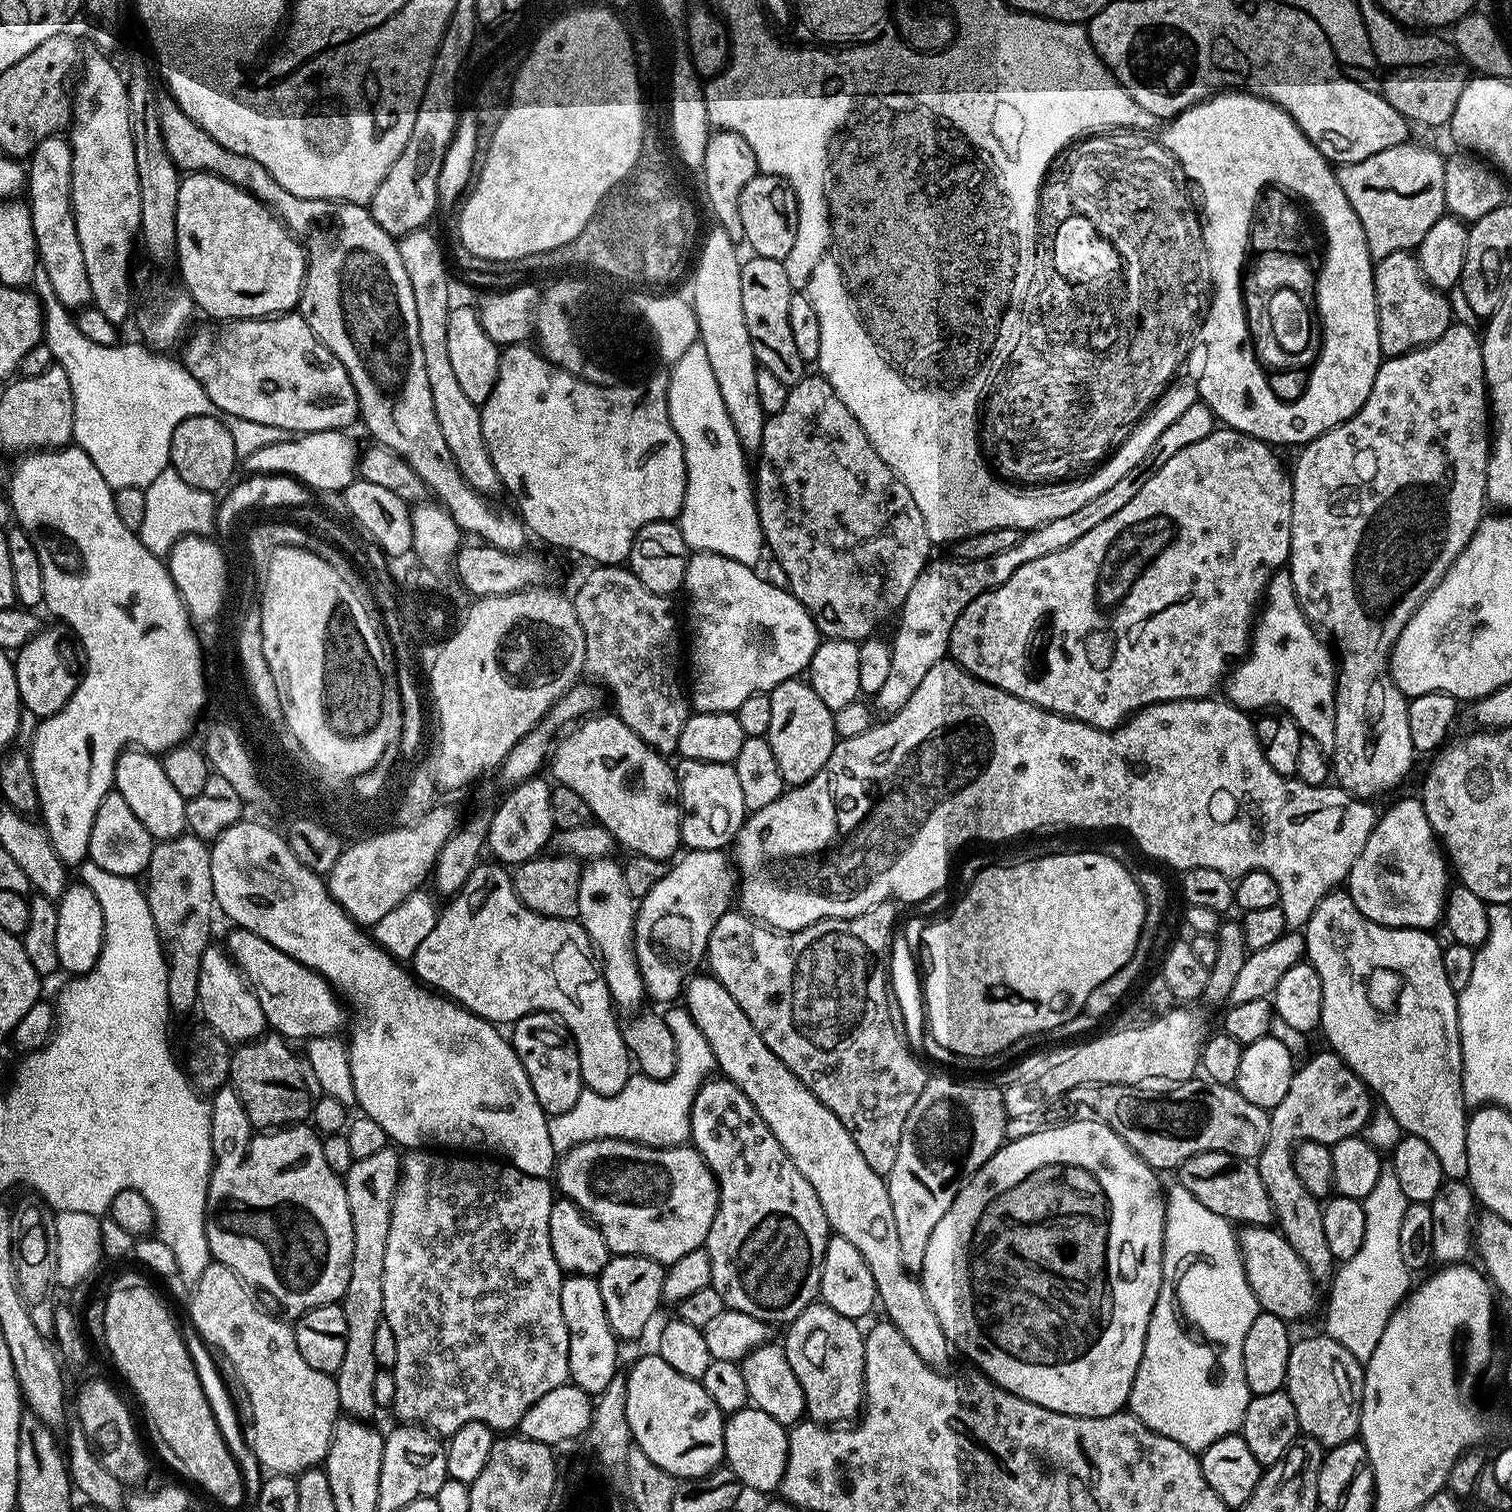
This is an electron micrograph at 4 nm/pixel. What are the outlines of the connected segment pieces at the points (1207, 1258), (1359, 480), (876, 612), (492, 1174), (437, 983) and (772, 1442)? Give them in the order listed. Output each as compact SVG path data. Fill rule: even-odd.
M1172 1182L1169 1188L1167 1185L1162 1286L1150 1318L1144 1357L1128 1396L1132 1415L1150 1430L1174 1438L1174 1442L1197 1454L1218 1442L1218 1438L1239 1433L1250 1399L1246 1370L1242 1370L1242 1342L1246 1330L1250 1330L1250 1322L1261 1311L1250 1282L1246 1282L1238 1232L1232 1221L1214 1214L1214 1210L1206 1210L1179 1182Z
M1453 322L1446 330L1446 334L1442 334L1442 338L1438 338L1433 344L1428 344L1425 348L1415 348L1412 352L1407 352L1401 356L1387 357L1387 359L1381 363L1378 374L1374 378L1374 386L1370 386L1370 398L1366 398L1364 405L1346 422L1342 422L1338 426L1326 430L1318 438L1314 438L1310 443L1303 445L1303 447L1299 449L1300 457L1296 460L1296 469L1291 469L1290 472L1292 477L1294 518L1290 518L1290 554L1288 555L1287 567L1291 571L1292 589L1296 595L1296 601L1299 602L1300 608L1304 611L1304 617L1306 617L1313 626L1319 626L1325 633L1328 631L1329 634L1332 635L1333 641L1331 640L1331 643L1334 645L1335 651L1338 653L1338 675L1336 677L1336 748L1330 754L1330 764L1334 769L1335 783L1339 785L1339 787L1346 789L1351 796L1376 798L1372 796L1380 796L1383 792L1390 791L1395 784L1402 783L1404 775L1406 775L1412 768L1414 753L1412 750L1412 743L1410 742L1410 722L1408 721L1409 697L1404 696L1402 690L1398 690L1398 686L1392 681L1388 670L1388 659L1392 657L1392 647L1398 642L1398 638L1402 634L1406 622L1410 622L1410 618L1416 613L1421 602L1429 596L1434 590L1434 586L1438 586L1440 579L1448 573L1450 566L1456 561L1458 554L1462 554L1462 550L1470 542L1470 538L1476 533L1477 526L1486 515L1486 501L1488 499L1488 491L1486 490L1486 470L1488 469L1488 462L1490 459L1490 401L1488 398L1488 390L1484 383L1484 363L1482 362L1480 341L1481 337L1474 329L1467 328L1466 325L1460 324L1460 322Z
M806 374L796 384L791 385L788 389L786 406L782 406L780 412L771 413L765 419L758 459L760 461L754 464L754 499L757 516L760 519L764 542L771 559L779 562L786 572L788 591L799 598L802 606L806 606L821 637L857 642L869 639L875 633L872 631L883 620L890 619L889 621L891 621L899 613L901 606L906 602L906 594L910 594L910 586L914 586L918 574L922 574L922 570L930 559L924 552L924 536L928 533L926 522L922 518L922 510L918 510L914 498L910 498L910 490L906 490L906 486L898 479L896 472L890 470L890 466L886 466L886 462L882 462L878 450L874 450L870 438L866 438L866 430L862 430L858 418L854 418L854 414L850 414L846 402L842 402L842 398L838 398L834 386L830 386L830 382L819 374L813 374L813 376Z
M414 1148L401 1155L400 1181L396 1183L396 1193L392 1199L390 1230L386 1234L386 1258L382 1270L383 1323L394 1330L398 1346L398 1362L391 1368L394 1374L391 1411L396 1412L400 1419L397 1421L426 1428L440 1438L450 1438L462 1430L466 1422L482 1422L497 1433L504 1434L519 1425L522 1414L526 1414L526 1410L530 1410L530 1406L534 1406L542 1394L550 1394L550 1390L569 1383L570 1338L566 1330L566 1318L562 1318L560 1297L564 1276L554 1258L554 1250L550 1250L550 1206L553 1199L553 1185L545 1177L531 1176L507 1162L423 1148Z
M482 862L479 864L470 874L470 878L466 878L466 882L461 886L460 891L445 904L448 905L439 909L436 925L430 931L430 934L423 939L422 944L418 946L415 954L410 959L410 968L416 979L421 984L447 996L448 999L456 1001L460 1007L467 1008L475 1016L480 1016L484 1020L491 1020L497 1026L511 1025L531 1012L552 1013L558 1019L563 1020L568 1031L572 1033L578 1050L578 1062L582 1066L585 1089L603 1096L618 1094L618 1090L622 1090L622 1086L626 1086L626 1082L634 1074L634 1061L628 1054L621 1021L619 1019L616 1021L618 1012L612 1003L611 994L608 993L608 984L604 981L604 969L598 959L596 949L592 946L592 940L586 934L584 927L576 920L559 920L558 918L540 916L536 912L531 912L526 905L521 904L516 892L512 889L512 878L509 869L499 862Z
M751 1406L733 1412L724 1422L724 1458L727 1468L745 1489L775 1493L788 1461L788 1428L774 1422L770 1414Z

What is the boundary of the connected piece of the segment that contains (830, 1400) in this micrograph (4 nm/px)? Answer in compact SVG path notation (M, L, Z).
M814 1302L798 1314L782 1337L784 1353L802 1386L804 1410L809 1420L829 1426L848 1422L864 1403L864 1337L857 1321L838 1314L829 1304Z

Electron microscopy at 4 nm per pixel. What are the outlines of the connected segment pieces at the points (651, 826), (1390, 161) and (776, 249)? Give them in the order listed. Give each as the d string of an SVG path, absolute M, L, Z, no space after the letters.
M600 715L579 721L569 731L573 732L551 749L551 779L575 790L578 798L590 806L595 823L608 830L621 849L629 848L629 853L646 858L671 861L682 848L680 783L676 780L676 769L642 742L619 716Z
M1412 143L1383 148L1362 162L1341 164L1335 169L1342 194L1346 194L1350 206L1354 206L1354 214L1358 214L1358 222L1362 222L1373 261L1386 258L1386 254L1419 249L1430 226L1446 212L1445 157L1432 148Z
M757 174L743 186L738 198L738 215L742 218L745 230L744 244L752 247L751 251L762 258L774 258L785 261L794 250L794 238L798 234L800 219L796 195L789 184L778 176Z

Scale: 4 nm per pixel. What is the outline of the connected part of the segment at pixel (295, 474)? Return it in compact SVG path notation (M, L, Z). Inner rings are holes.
M333 430L330 432L305 432L297 435L295 438L284 438L288 440L273 439L266 446L262 446L262 450L258 450L254 454L243 457L242 468L245 468L245 473L269 473L277 476L290 476L293 479L300 481L305 487L317 492L336 492L343 493L346 486L350 486L352 481L357 479L357 461L358 447L354 441L348 437L349 433L344 430Z

